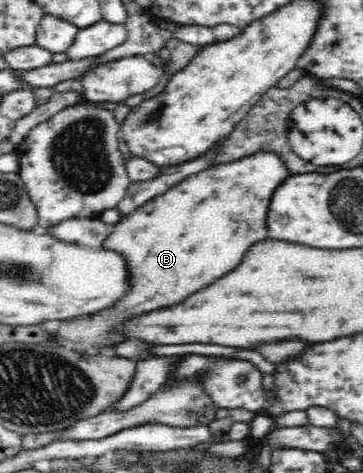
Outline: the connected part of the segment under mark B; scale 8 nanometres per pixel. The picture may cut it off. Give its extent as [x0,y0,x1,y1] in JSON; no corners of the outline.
[54,152,292,352]

